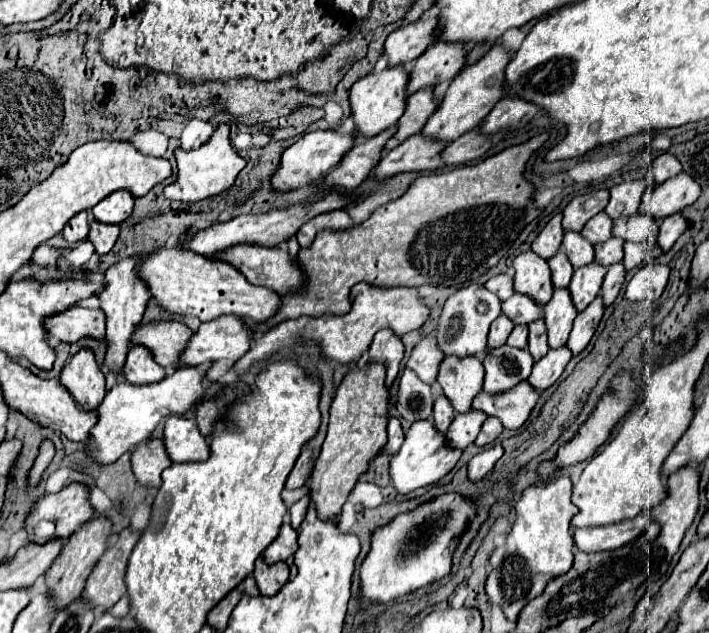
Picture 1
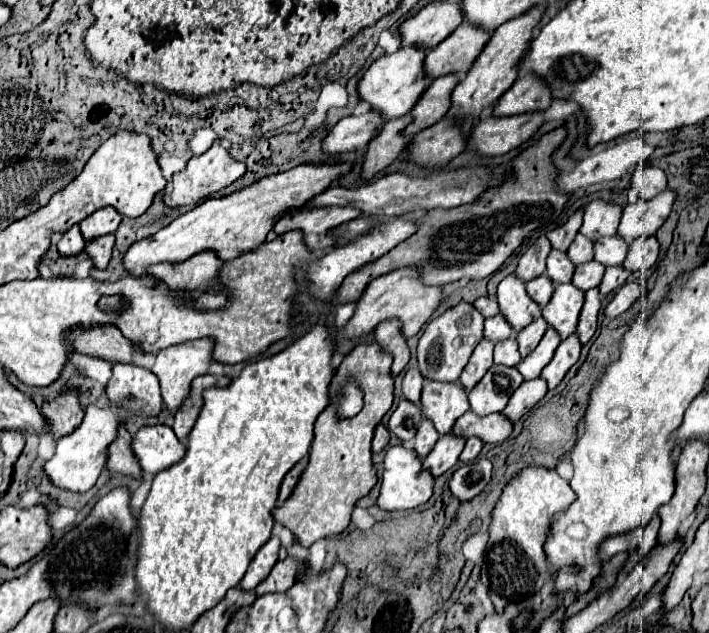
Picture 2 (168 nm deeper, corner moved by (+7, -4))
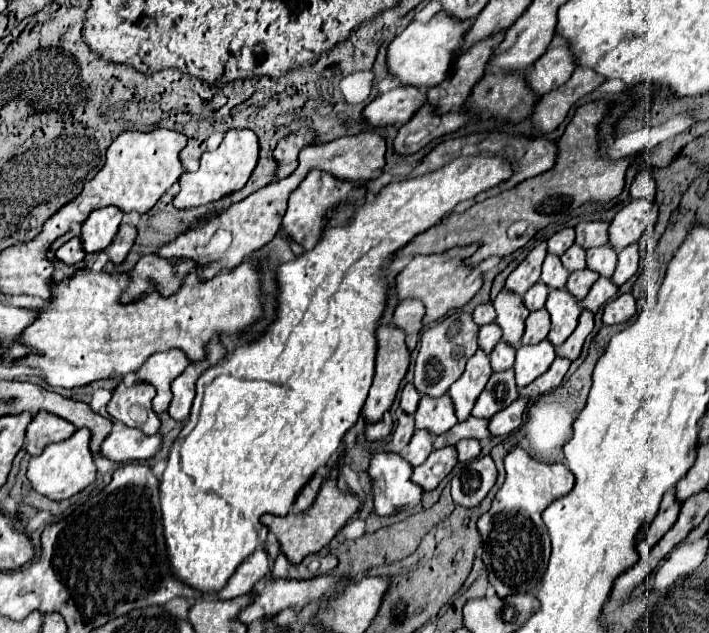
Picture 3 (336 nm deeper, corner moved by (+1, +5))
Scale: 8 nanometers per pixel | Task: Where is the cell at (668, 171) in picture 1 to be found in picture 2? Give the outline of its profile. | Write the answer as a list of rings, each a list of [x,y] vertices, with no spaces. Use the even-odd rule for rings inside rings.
[[[639,167],[633,173],[631,187],[639,191],[641,199],[653,199],[657,193],[661,193],[667,187],[665,171],[659,167]]]

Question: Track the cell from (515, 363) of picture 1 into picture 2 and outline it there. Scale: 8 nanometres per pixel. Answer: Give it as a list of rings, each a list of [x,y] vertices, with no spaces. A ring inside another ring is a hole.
[[[493,365],[485,373],[481,383],[477,383],[477,387],[473,387],[473,391],[469,393],[471,411],[475,411],[477,415],[489,415],[501,411],[507,405],[511,393],[519,385],[521,385],[521,373],[517,371],[517,367]]]

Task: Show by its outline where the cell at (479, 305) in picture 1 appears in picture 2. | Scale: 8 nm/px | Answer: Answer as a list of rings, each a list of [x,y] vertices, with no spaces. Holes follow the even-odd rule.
[[[467,301],[457,303],[455,307],[449,307],[443,311],[439,317],[429,321],[425,327],[419,347],[417,347],[417,359],[419,359],[419,371],[423,373],[425,379],[435,379],[435,381],[457,381],[463,367],[467,365],[473,349],[481,341],[481,331],[483,331],[483,321],[485,317]]]

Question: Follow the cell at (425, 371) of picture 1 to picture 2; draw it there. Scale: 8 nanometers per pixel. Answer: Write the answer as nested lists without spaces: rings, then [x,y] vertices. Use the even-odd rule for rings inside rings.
[[[411,367],[403,377],[403,397],[413,403],[419,403],[421,387],[423,387],[423,375],[417,371],[417,367]]]

